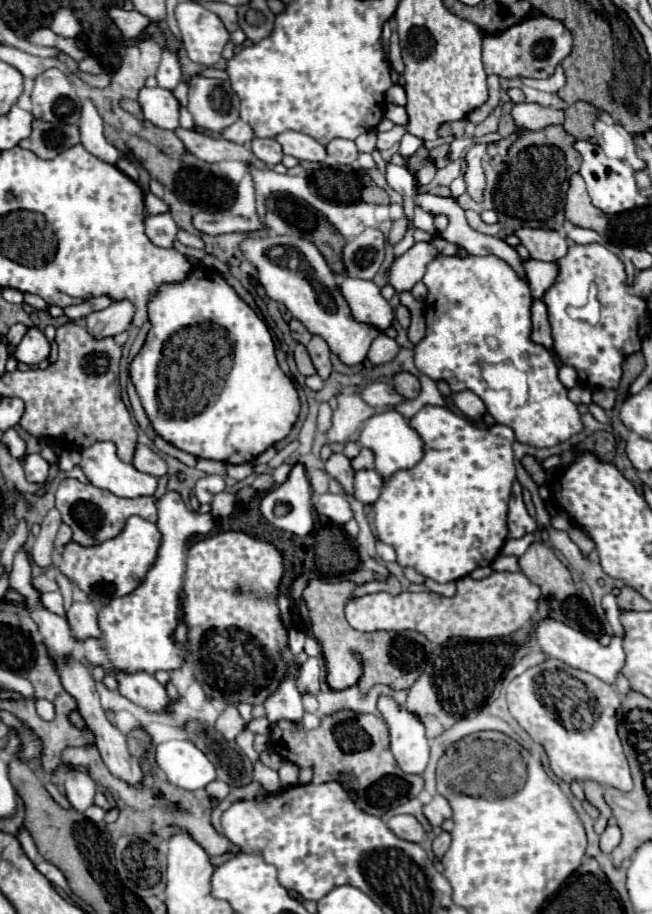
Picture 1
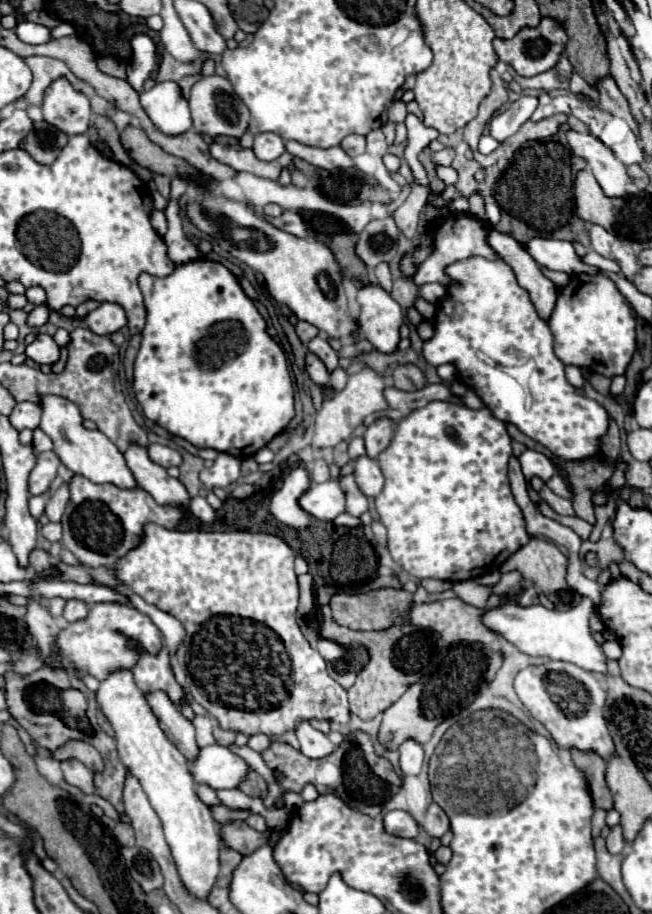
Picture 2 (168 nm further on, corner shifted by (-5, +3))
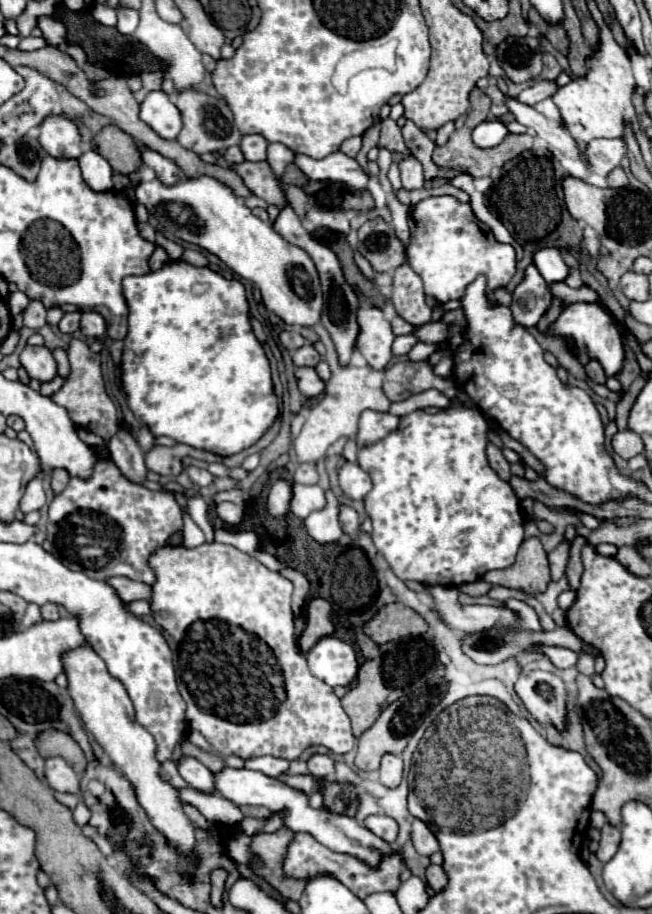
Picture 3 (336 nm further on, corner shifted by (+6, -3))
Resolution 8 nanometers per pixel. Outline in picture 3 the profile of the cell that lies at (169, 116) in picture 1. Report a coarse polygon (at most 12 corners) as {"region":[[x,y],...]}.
{"region":[[163,90],[147,94],[139,118],[175,140],[181,114]]}

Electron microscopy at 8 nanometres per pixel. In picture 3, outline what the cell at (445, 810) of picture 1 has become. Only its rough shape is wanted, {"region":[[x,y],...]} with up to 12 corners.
{"region":[[419,818],[413,822],[411,840],[419,854],[439,850],[435,834]]}

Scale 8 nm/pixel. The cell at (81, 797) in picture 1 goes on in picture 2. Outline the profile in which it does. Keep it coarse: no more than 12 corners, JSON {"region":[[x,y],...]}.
{"region":[[78,760],[60,762],[64,780],[94,792],[94,772]]}

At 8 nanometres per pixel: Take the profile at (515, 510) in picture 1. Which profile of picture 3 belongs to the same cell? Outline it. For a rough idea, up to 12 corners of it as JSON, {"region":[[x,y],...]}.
{"region":[[487,446],[487,458],[499,478],[509,482],[511,468],[497,446]]}

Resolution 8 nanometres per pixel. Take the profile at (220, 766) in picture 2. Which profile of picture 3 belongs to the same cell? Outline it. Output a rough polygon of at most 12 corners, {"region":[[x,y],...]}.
{"region":[[249,768],[213,774],[237,806],[285,810],[285,826],[377,866],[393,852],[353,818]]}

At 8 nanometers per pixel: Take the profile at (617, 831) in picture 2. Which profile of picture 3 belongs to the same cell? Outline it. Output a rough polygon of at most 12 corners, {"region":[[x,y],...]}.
{"region":[[605,824],[597,858],[609,862],[621,842],[621,830]]}

